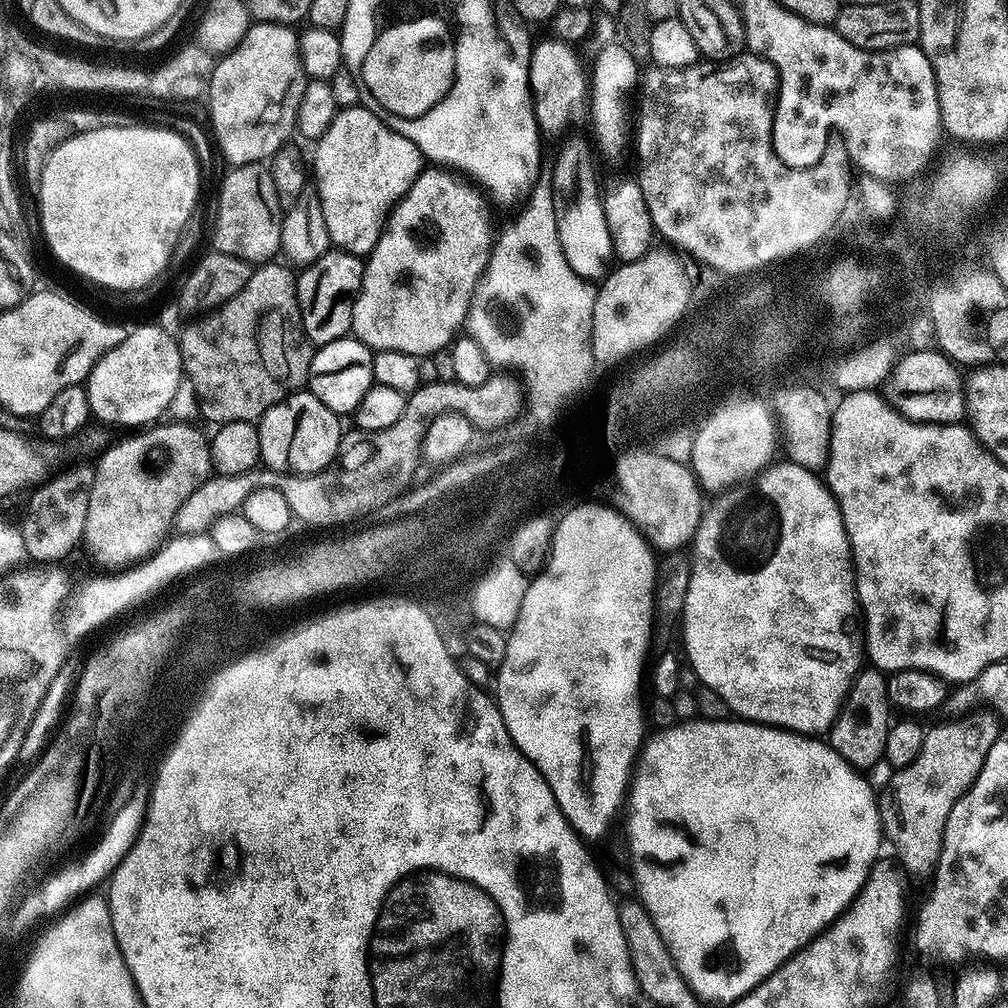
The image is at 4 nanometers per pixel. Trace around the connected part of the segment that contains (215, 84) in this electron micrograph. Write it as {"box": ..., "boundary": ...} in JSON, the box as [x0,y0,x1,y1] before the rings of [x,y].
{"box":[206,23,308,165],"boundary":[[[253,23],[248,33],[215,61],[212,76],[207,82],[206,105],[215,147],[220,147],[220,152],[229,160],[229,165],[271,161],[291,141],[288,139],[296,132],[298,108],[308,82],[300,57],[300,37],[297,29],[287,24]]]}

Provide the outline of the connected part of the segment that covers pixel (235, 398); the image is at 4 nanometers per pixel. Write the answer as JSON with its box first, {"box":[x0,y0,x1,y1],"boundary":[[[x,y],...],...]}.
{"box":[178,262,314,426],"boundary":[[[265,262],[253,271],[250,282],[246,282],[246,286],[242,286],[242,290],[238,290],[238,294],[234,294],[224,304],[219,305],[215,310],[209,311],[201,320],[196,320],[193,324],[188,324],[184,328],[184,333],[179,333],[178,343],[180,345],[180,362],[182,365],[183,375],[192,383],[192,388],[196,391],[196,396],[200,399],[200,412],[208,420],[213,420],[213,425],[219,426],[229,424],[230,422],[253,422],[259,421],[261,416],[266,414],[266,410],[270,410],[270,406],[277,404],[279,400],[285,400],[292,392],[299,392],[308,383],[308,371],[312,365],[312,353],[314,345],[309,340],[308,335],[304,332],[302,326],[302,318],[300,317],[300,303],[296,297],[296,276],[293,269],[287,263],[276,264],[277,262]]]}

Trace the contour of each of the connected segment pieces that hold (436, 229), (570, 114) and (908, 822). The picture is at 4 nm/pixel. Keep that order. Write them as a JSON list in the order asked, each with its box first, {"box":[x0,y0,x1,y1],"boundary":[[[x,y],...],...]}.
[{"box":[352,166,494,356],"boundary":[[[428,166],[421,171],[420,177],[410,186],[410,190],[403,196],[389,212],[384,222],[384,232],[378,238],[374,250],[368,253],[364,265],[364,277],[360,293],[356,295],[356,301],[352,307],[352,332],[355,339],[361,340],[367,348],[376,352],[382,350],[402,350],[402,354],[414,354],[415,356],[431,356],[432,353],[448,348],[456,339],[458,333],[465,327],[468,318],[468,308],[472,304],[472,295],[476,289],[476,283],[488,268],[488,260],[492,256],[494,232],[492,236],[492,212],[488,209],[489,201],[485,193],[475,183],[467,179],[455,180],[453,173],[444,166]]]},{"box":[528,38,590,137],"boundary":[[[563,38],[556,40],[537,39],[532,46],[532,57],[529,60],[528,89],[531,92],[532,113],[536,116],[536,127],[546,137],[556,136],[564,132],[580,115],[587,113],[590,108],[590,72],[580,61],[573,45]]]},{"box":[881,706,1002,877],"boundary":[[[984,706],[946,720],[945,724],[929,727],[920,753],[904,768],[893,771],[892,798],[881,811],[883,835],[896,847],[903,871],[916,876],[927,877],[935,869],[942,850],[946,818],[950,818],[954,802],[958,802],[974,778],[978,778],[982,762],[986,762],[986,754],[990,754],[990,746],[994,746],[1002,727],[1001,717]]]}]

